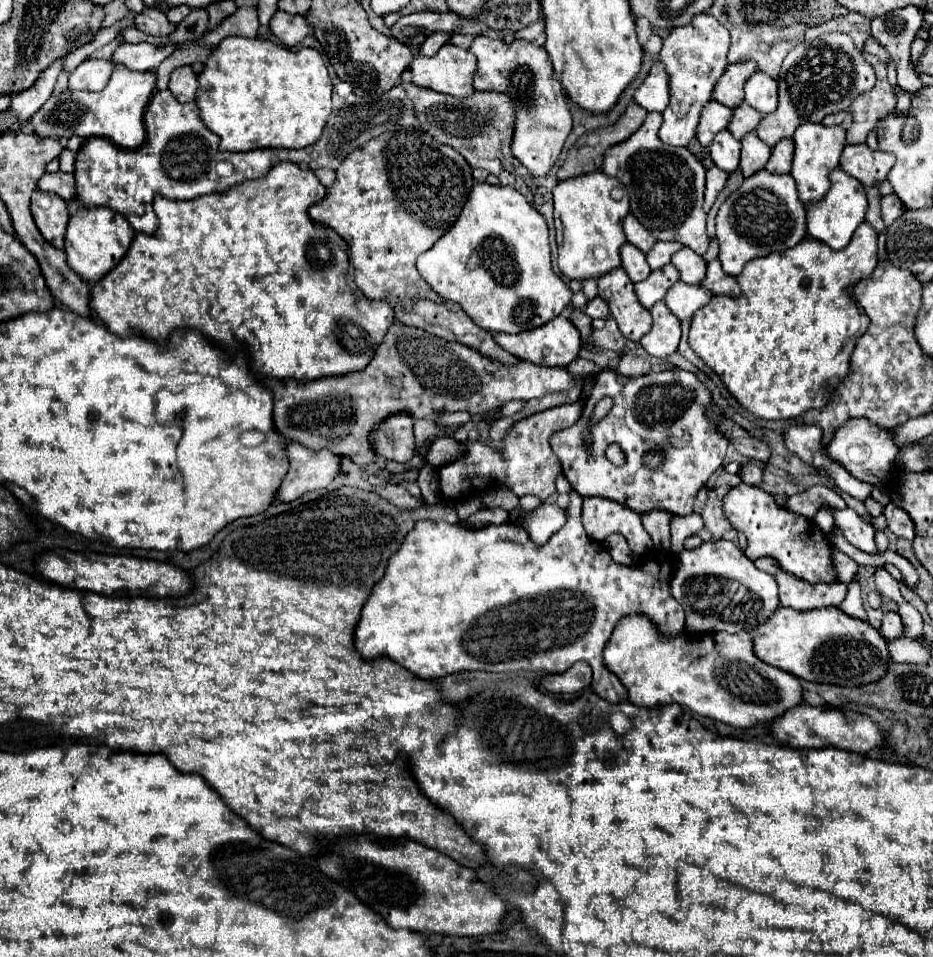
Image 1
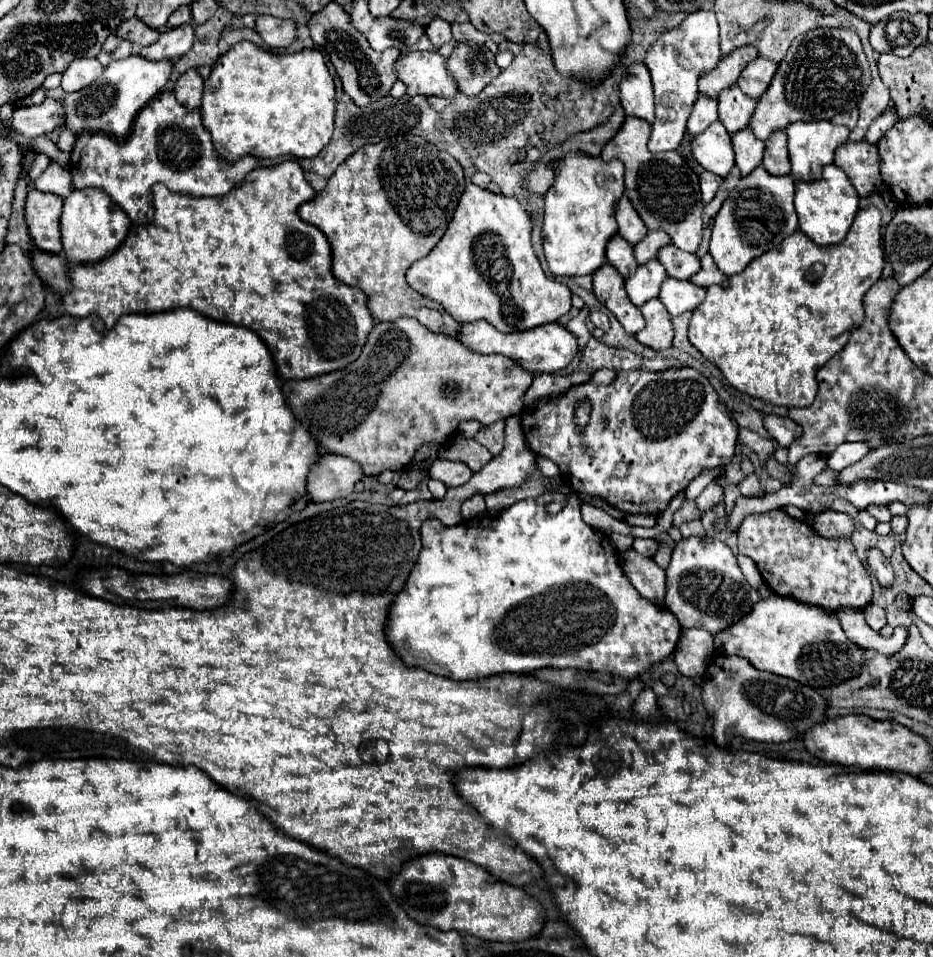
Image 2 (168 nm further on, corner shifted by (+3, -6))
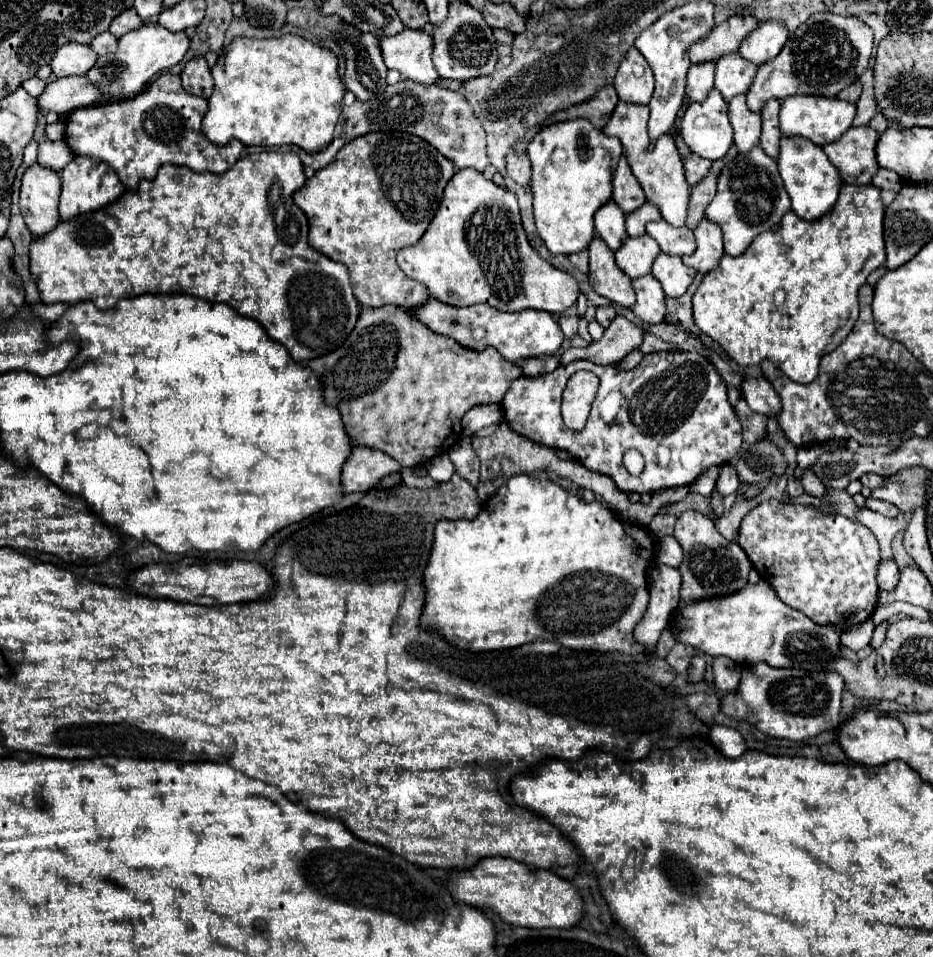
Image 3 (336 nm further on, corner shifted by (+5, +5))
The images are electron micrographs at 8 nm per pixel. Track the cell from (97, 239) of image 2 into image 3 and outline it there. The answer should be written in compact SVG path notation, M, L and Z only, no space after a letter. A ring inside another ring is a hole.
M74 157L72 163L68 163L62 173L62 195L60 195L60 221L70 221L78 215L94 213L98 209L104 209L120 199L124 193L124 187L120 185L120 179L114 175L108 165L102 165L102 161L92 161L90 157Z

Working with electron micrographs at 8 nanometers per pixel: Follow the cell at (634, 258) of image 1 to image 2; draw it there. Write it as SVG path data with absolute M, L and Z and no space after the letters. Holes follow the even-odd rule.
M614 236L614 240L606 244L606 258L624 278L630 276L638 266L638 262L634 260L634 250L630 242L622 240L622 236Z

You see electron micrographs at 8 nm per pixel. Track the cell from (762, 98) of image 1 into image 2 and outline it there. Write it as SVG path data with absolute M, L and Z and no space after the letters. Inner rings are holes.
M758 56L742 70L742 76L738 78L738 86L742 88L744 94L758 100L766 92L776 68L778 64L774 64L774 60L762 60L762 56Z

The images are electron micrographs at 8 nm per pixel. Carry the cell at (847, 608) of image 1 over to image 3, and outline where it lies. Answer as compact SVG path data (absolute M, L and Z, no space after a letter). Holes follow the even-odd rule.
M866 619L866 621L856 623L842 631L842 645L850 647L854 651L860 651L870 645L872 633L874 633L874 623L872 623L872 619Z

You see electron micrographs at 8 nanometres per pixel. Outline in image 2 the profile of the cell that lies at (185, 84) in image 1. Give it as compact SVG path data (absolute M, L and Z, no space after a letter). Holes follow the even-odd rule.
M188 70L176 82L176 88L174 88L176 100L186 108L200 108L200 104L202 104L200 88L204 88L204 84L200 84L198 70Z

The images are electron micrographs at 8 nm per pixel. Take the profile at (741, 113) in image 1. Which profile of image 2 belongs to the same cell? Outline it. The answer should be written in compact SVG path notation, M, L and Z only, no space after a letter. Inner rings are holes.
M736 84L724 88L722 96L718 96L718 116L730 134L746 128L756 108L756 100L750 100Z

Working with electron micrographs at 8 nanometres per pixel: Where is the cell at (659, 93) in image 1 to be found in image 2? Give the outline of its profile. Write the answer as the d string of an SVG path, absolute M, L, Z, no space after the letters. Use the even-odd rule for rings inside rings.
M632 64L628 68L628 76L624 76L620 84L620 104L626 116L654 122L652 78L644 64Z

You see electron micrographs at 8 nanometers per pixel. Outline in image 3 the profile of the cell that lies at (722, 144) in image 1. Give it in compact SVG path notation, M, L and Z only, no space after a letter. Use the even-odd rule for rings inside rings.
M716 89L702 103L690 103L680 135L692 153L716 161L722 159L732 145L732 127L728 121L728 105Z

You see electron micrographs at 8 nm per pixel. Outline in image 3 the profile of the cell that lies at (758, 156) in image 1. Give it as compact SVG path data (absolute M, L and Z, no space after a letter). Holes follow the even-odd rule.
M740 95L732 99L728 105L728 117L734 129L734 143L740 153L748 153L752 147L758 145L760 141L760 131L762 131L762 121L758 113L752 113L746 107L746 97Z

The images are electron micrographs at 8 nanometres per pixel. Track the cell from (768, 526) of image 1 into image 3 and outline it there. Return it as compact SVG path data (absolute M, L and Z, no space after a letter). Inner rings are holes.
M768 499L748 511L748 515L742 519L738 545L746 551L760 577L774 587L778 597L786 605L800 609L814 623L832 623L844 631L850 625L868 619L876 609L876 567L880 563L878 541L868 527L844 515L820 515L800 503L782 503L778 499Z

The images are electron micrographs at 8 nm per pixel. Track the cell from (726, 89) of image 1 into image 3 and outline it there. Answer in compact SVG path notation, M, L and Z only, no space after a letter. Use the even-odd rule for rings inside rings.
M730 17L724 23L716 25L704 41L692 45L690 61L694 65L706 63L706 61L718 61L720 57L728 53L736 53L740 43L748 37L750 31L754 31L758 21L752 21L752 17Z

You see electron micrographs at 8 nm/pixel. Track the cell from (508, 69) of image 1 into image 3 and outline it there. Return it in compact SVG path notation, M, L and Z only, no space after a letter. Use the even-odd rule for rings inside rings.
M452 3L444 25L434 25L434 51L432 61L440 73L440 77L468 81L480 75L488 75L490 65L496 65L494 49L488 43L496 43L492 29L484 21L482 13L472 9L470 5Z

